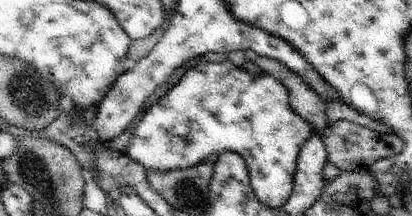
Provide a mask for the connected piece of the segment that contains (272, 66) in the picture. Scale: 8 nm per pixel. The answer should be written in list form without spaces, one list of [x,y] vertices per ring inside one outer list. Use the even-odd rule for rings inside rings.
[[[259,58],[257,62],[265,72],[275,76],[289,90],[289,100],[291,108],[295,114],[305,118],[315,132],[321,132],[326,126],[327,116],[325,113],[326,102],[317,96],[301,76],[297,76],[290,68],[285,68],[284,64],[271,60],[271,58]]]

